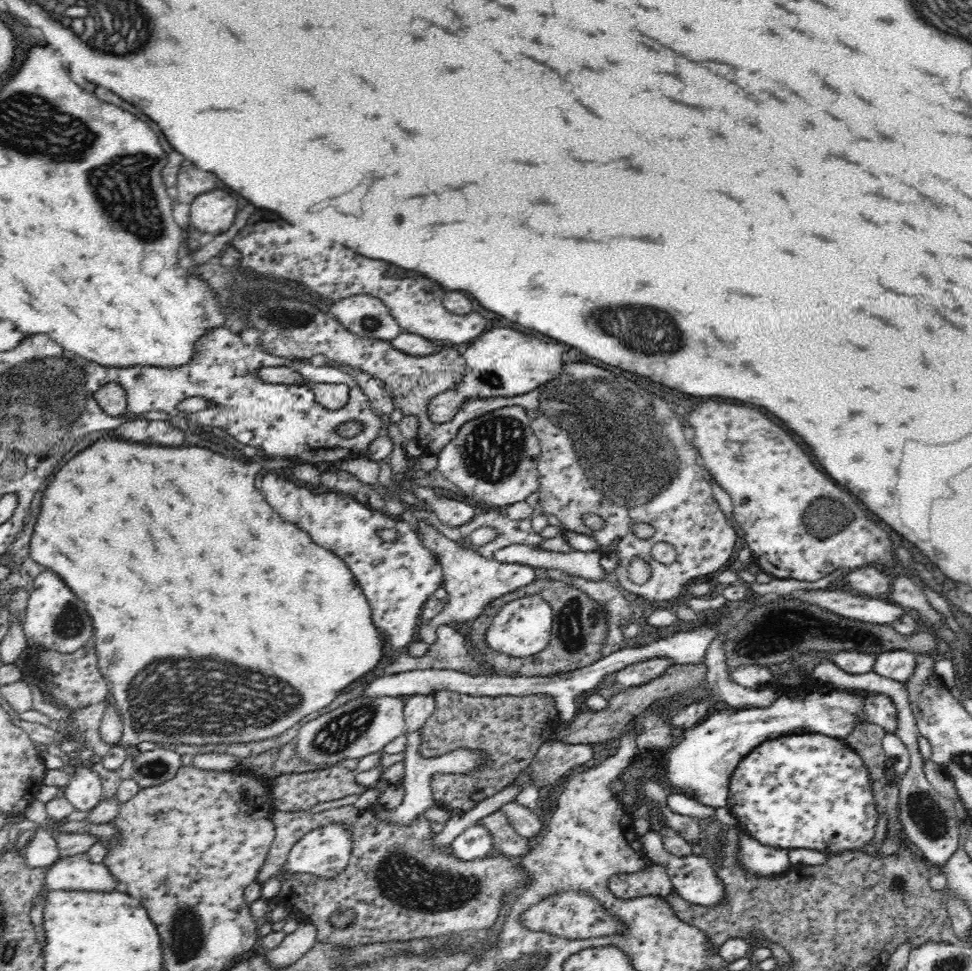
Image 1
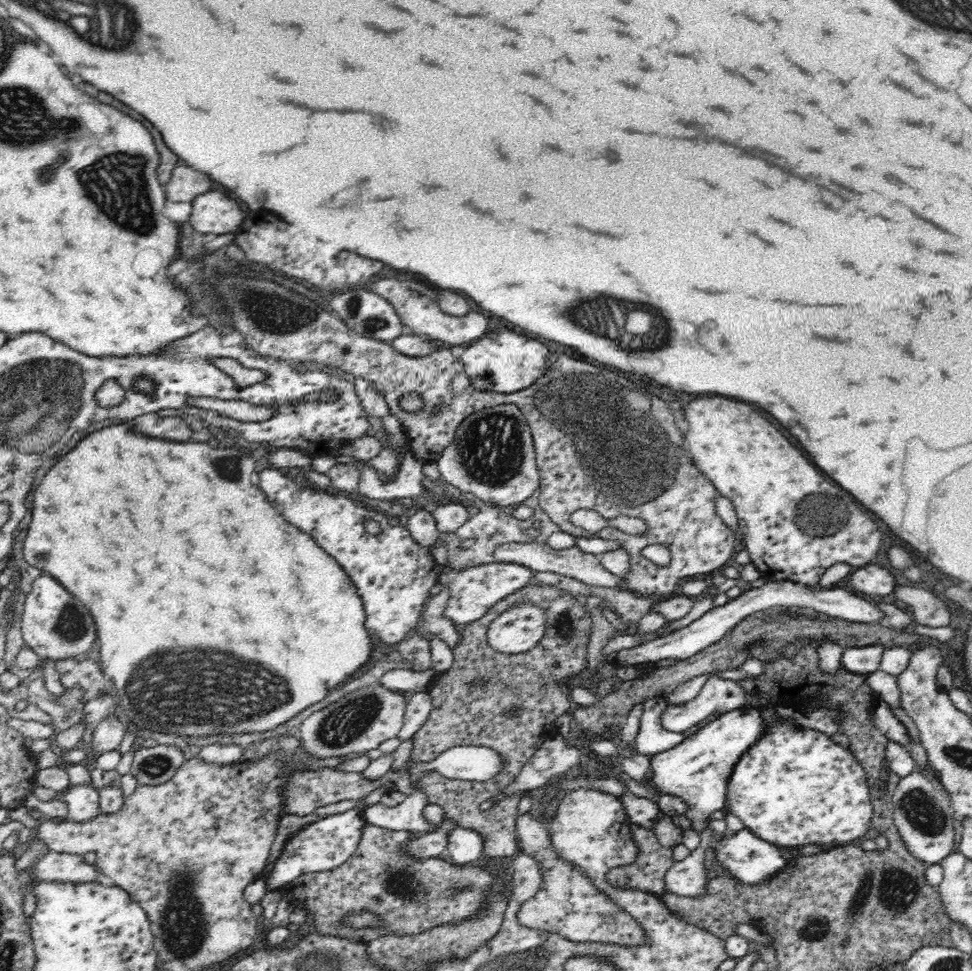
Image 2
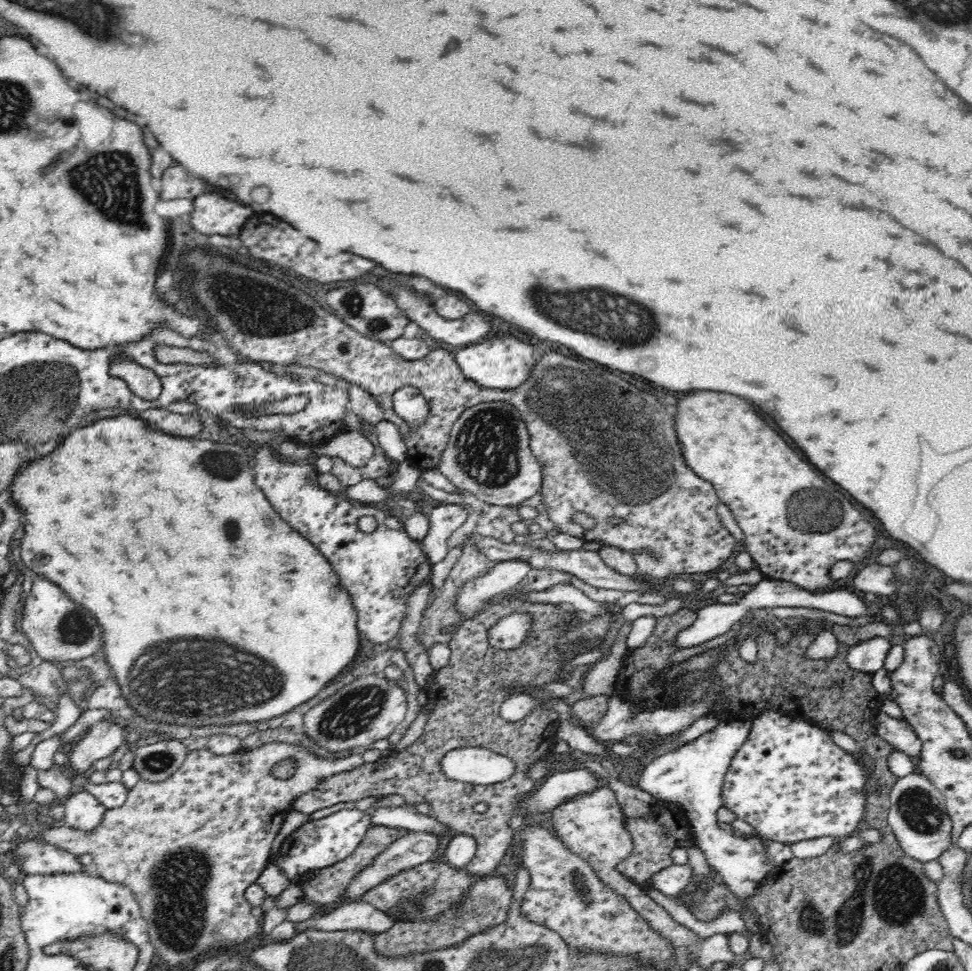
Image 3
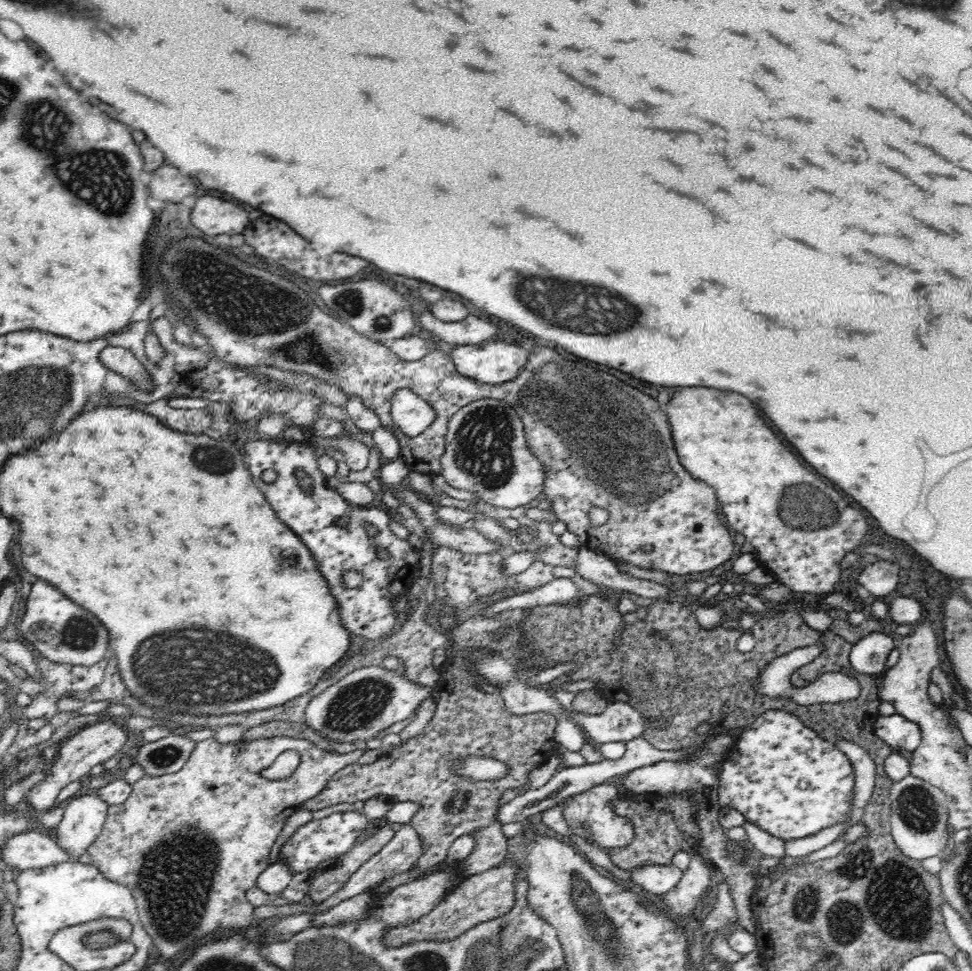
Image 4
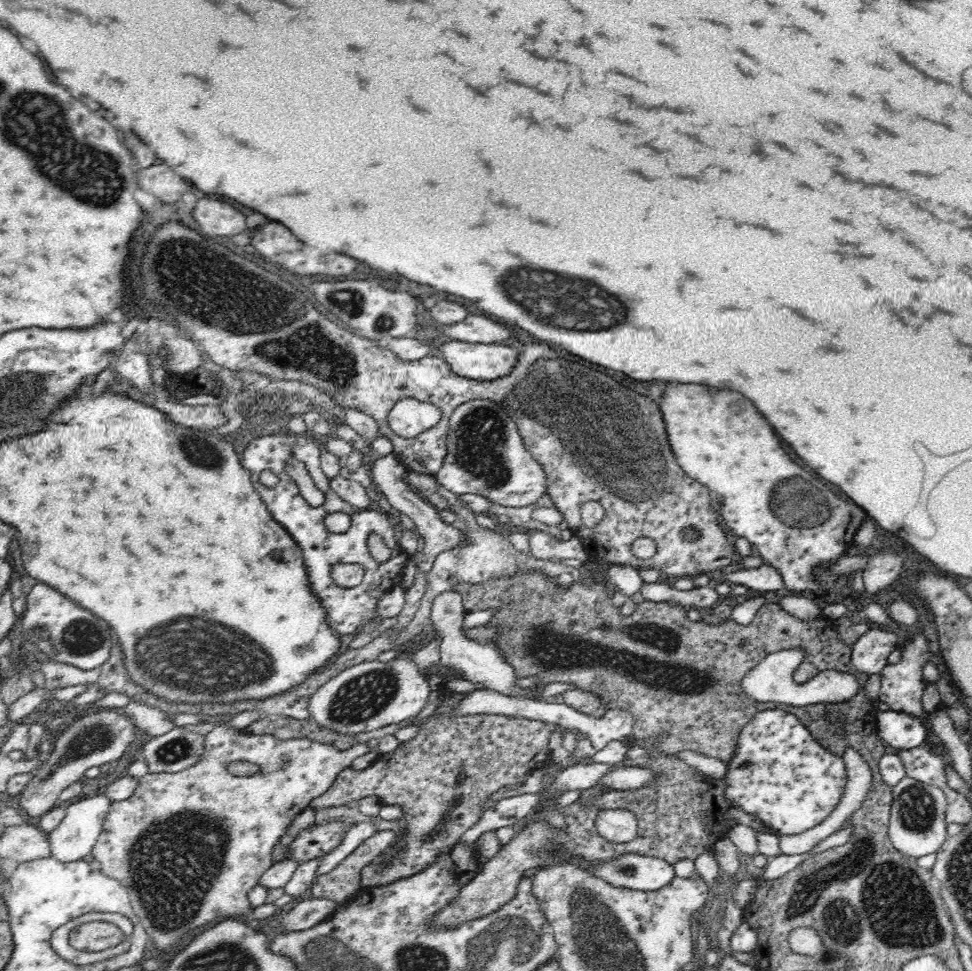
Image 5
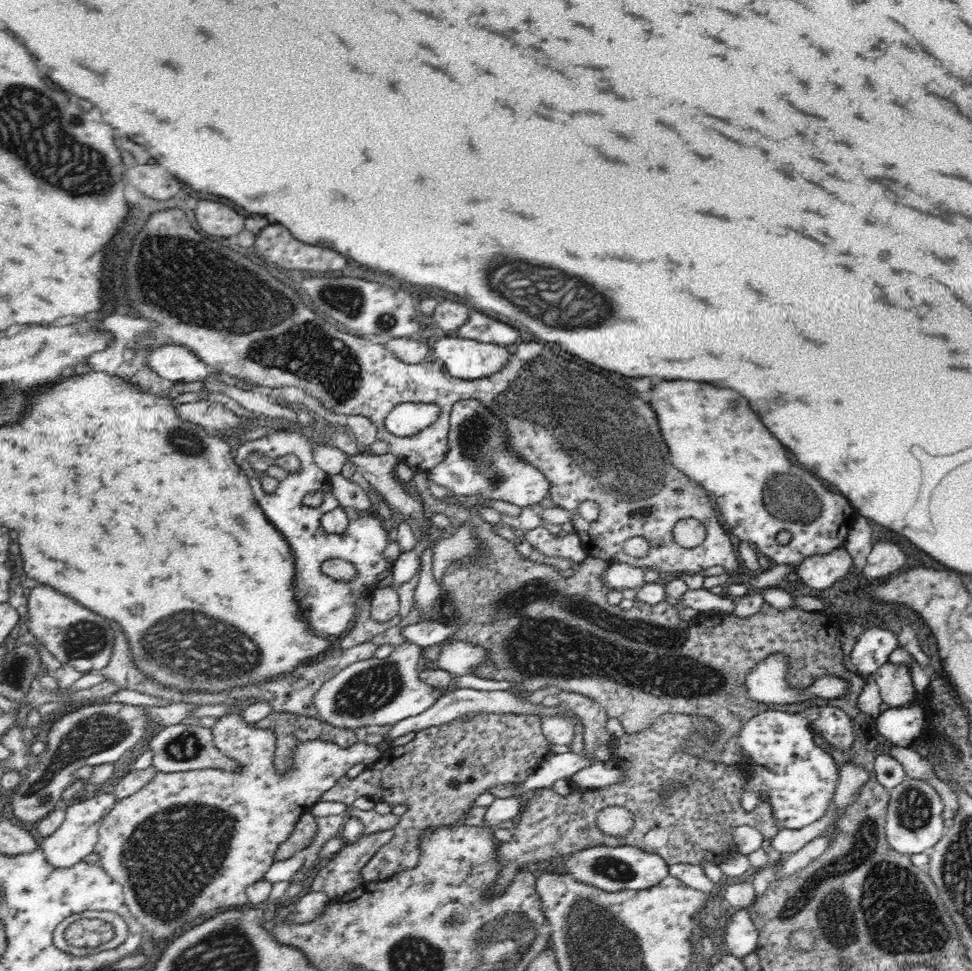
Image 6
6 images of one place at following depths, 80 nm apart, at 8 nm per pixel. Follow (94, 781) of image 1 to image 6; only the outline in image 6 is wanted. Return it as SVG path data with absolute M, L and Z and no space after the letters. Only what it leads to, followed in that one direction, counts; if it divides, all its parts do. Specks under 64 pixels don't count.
M100 793L88 800L70 804L65 810L64 822L50 835L40 840L45 862L54 869L72 868L91 852L98 842L99 822L114 808L118 798L112 793Z

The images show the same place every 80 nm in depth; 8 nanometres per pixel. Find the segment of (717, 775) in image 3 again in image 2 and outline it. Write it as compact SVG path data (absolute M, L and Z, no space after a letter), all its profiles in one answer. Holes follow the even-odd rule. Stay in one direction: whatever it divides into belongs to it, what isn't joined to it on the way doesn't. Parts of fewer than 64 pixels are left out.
M728 709L725 714L686 737L678 746L652 755L652 776L646 785L651 785L660 794L680 798L685 804L683 815L690 821L690 828L704 836L710 824L714 823L712 814L726 808L726 786L734 764L742 752L746 752L746 748L758 740L762 728L761 710ZM715 829L710 833L708 847L714 851L714 857L724 872L730 873L730 877L736 883L742 885L757 885L768 879L775 879L775 875L785 871L788 861L781 856L781 850L775 844L758 838L752 832L744 835L724 835L721 829Z

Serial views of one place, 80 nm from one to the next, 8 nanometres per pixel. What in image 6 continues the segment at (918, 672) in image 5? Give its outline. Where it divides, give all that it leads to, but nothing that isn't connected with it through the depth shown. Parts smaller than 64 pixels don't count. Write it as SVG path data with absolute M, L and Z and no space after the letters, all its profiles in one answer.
M887 664L886 667L876 668L872 676L874 683L882 695L882 700L890 707L908 706L914 704L917 695L910 679L908 668L899 664Z

